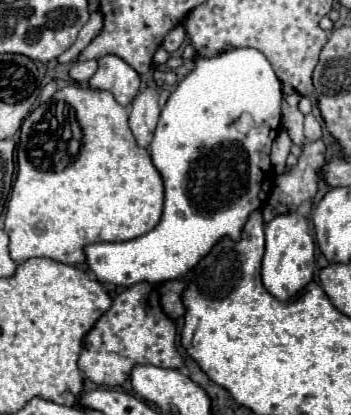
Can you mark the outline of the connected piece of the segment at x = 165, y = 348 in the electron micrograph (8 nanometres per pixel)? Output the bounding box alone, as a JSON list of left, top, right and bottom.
[78,282,184,386]

